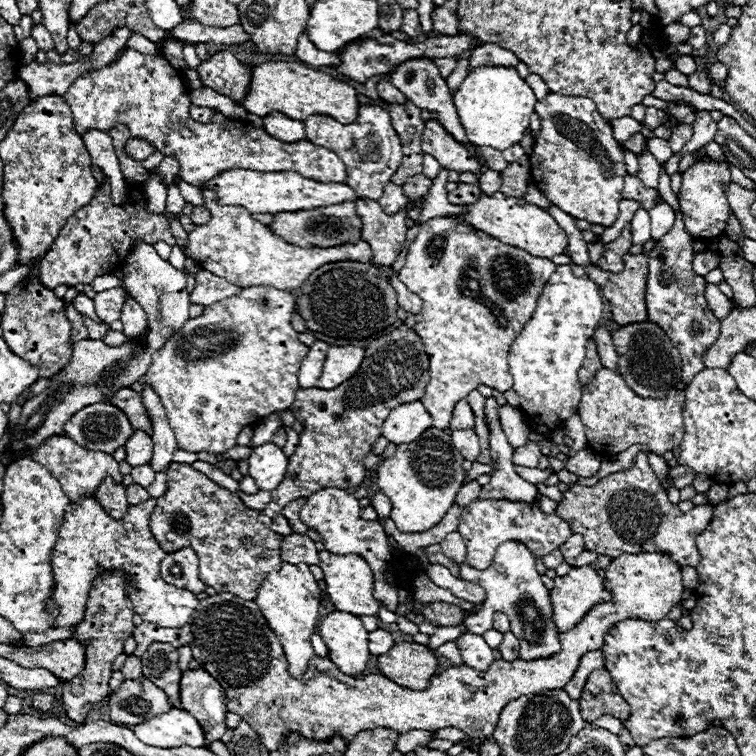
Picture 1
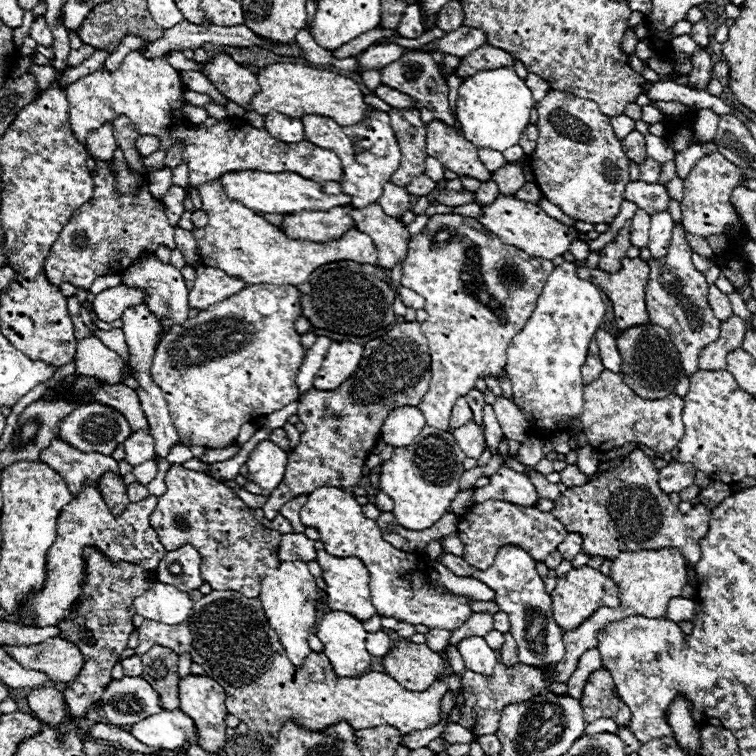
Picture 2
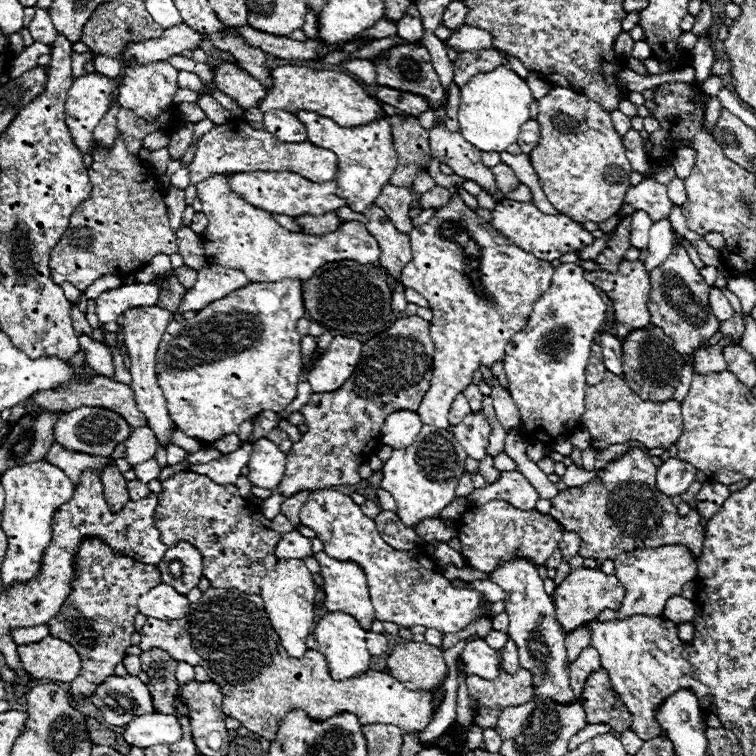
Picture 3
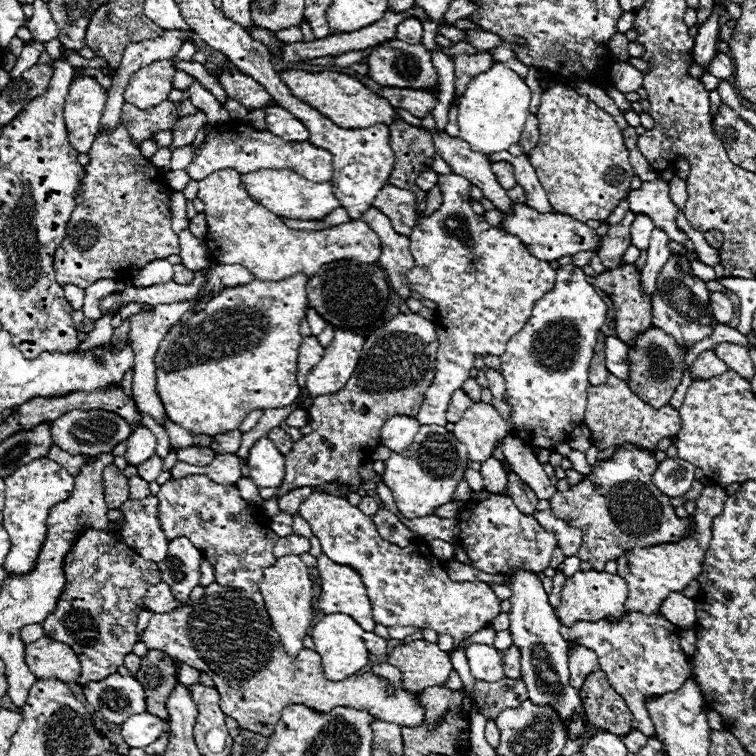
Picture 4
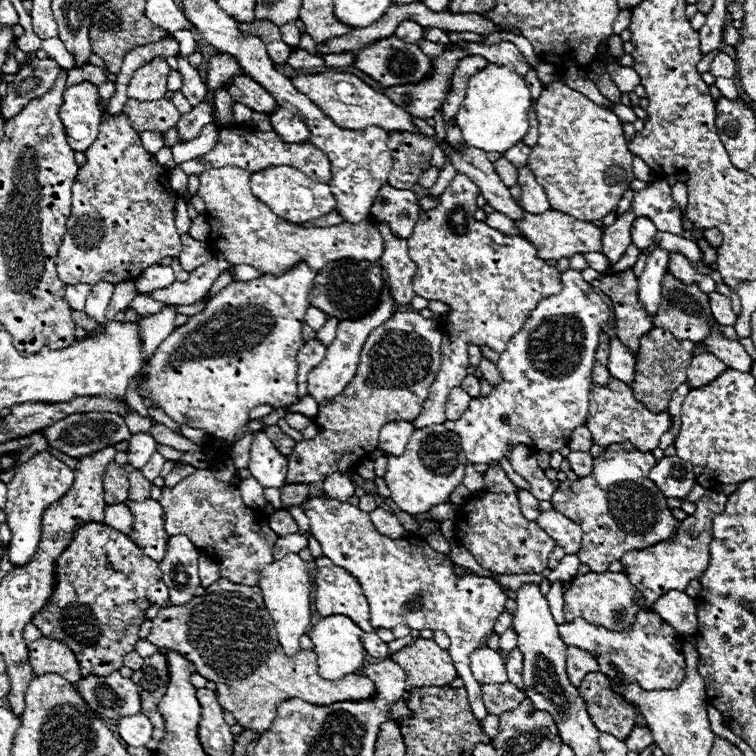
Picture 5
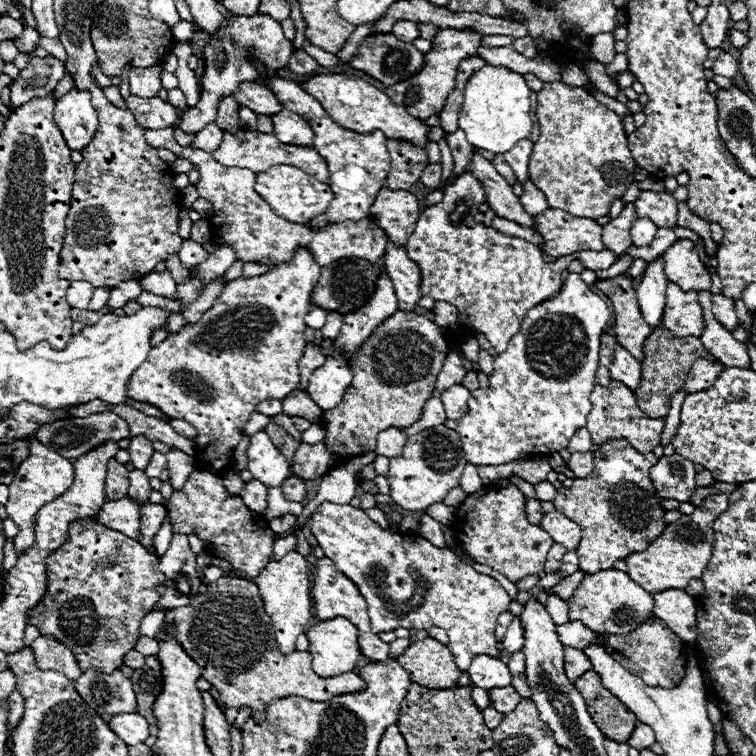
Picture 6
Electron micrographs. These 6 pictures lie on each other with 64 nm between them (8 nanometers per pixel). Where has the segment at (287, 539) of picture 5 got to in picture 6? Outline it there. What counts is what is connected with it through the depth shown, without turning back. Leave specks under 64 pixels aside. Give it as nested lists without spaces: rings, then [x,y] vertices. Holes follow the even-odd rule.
[[[288,534],[288,536],[284,536],[284,538],[278,538],[278,540],[274,542],[272,560],[280,560],[280,558],[284,558],[284,554],[296,550],[296,544],[298,544],[296,534]]]

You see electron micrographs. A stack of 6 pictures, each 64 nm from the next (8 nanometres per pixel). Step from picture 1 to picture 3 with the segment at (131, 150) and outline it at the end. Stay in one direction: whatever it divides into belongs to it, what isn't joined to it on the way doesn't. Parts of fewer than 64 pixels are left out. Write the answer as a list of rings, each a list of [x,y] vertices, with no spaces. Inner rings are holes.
[[[158,130],[158,132],[148,134],[148,136],[142,140],[142,146],[148,148],[148,150],[160,150],[160,148],[166,148],[168,142],[170,142],[170,136],[164,134],[162,130]]]

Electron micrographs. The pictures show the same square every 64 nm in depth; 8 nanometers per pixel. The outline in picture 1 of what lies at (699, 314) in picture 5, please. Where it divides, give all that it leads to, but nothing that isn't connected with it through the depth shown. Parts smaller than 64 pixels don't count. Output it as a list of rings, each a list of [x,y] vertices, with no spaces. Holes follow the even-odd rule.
[[[676,214],[676,222],[664,238],[648,252],[650,274],[646,284],[646,308],[648,320],[656,322],[682,354],[682,382],[690,384],[692,378],[704,370],[704,352],[712,346],[720,334],[720,320],[712,314],[704,298],[706,280],[692,270],[692,236],[684,230],[682,214]]]

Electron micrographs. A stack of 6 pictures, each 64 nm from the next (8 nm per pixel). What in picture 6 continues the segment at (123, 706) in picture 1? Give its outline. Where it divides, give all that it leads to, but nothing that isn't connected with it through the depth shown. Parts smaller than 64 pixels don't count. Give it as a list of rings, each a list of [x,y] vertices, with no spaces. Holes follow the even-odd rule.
[[[86,670],[78,680],[72,682],[78,694],[100,714],[124,714],[136,712],[136,694],[132,680],[122,676],[120,670],[114,674],[102,674]]]

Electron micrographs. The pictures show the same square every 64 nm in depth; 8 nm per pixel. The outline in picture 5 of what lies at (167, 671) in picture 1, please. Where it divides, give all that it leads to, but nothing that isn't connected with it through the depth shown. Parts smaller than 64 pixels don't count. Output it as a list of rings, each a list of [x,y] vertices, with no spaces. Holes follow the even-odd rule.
[[[156,652],[148,658],[144,658],[144,666],[132,674],[132,680],[140,686],[140,698],[142,698],[142,714],[152,718],[152,724],[156,726],[156,732],[146,747],[154,752],[157,745],[163,739],[164,716],[158,710],[158,702],[164,698],[170,676],[168,676],[168,660],[162,652]]]

